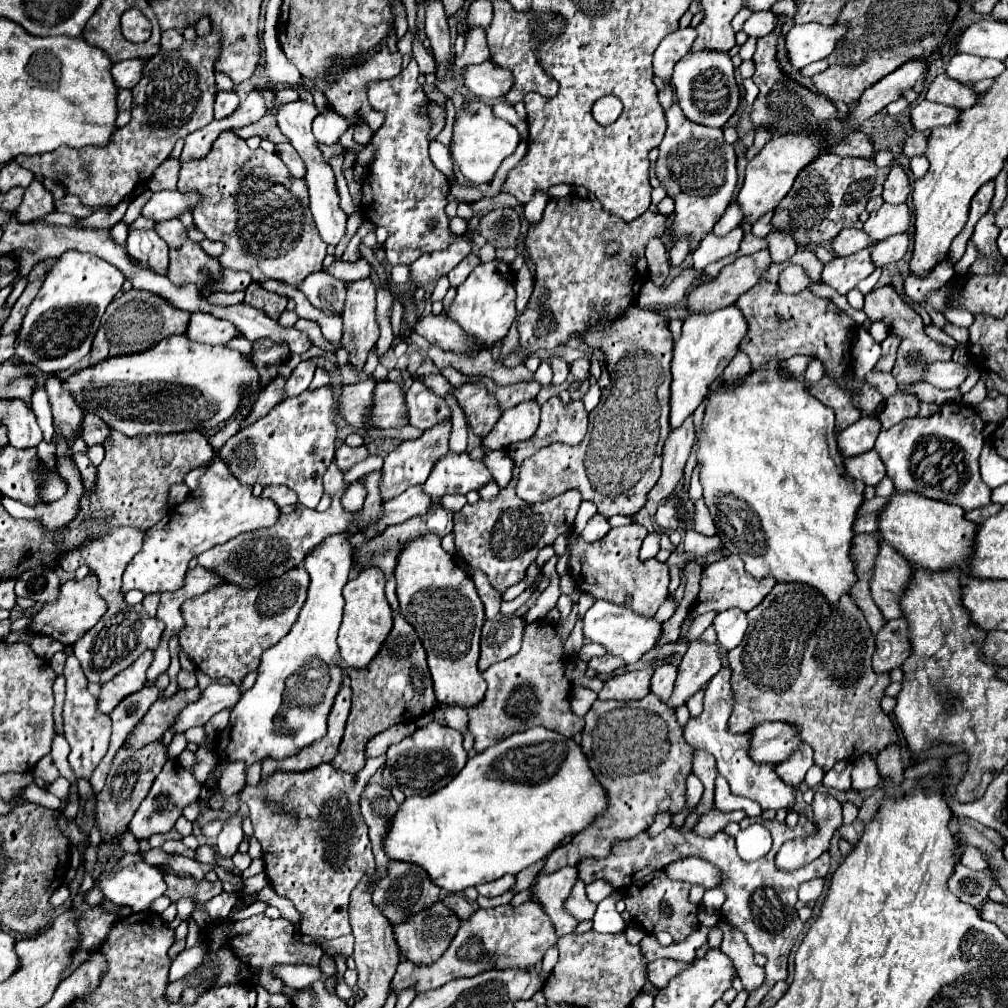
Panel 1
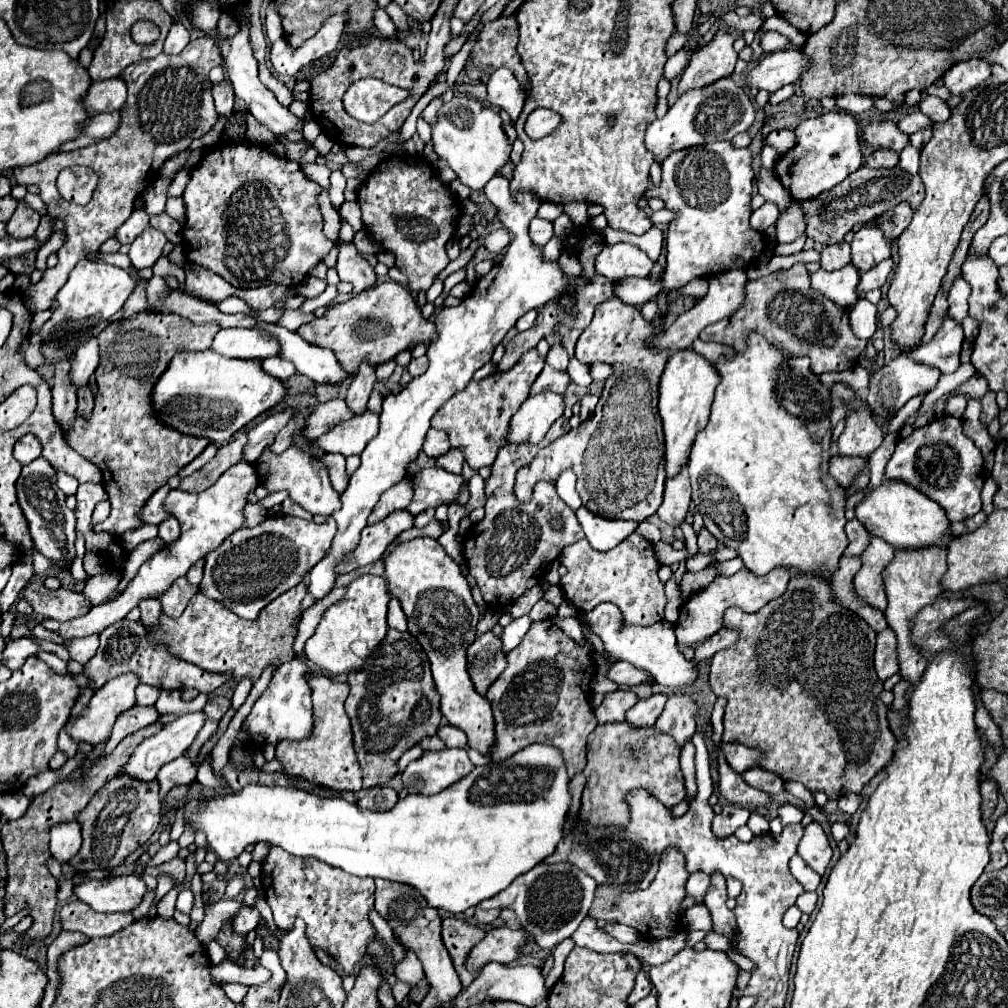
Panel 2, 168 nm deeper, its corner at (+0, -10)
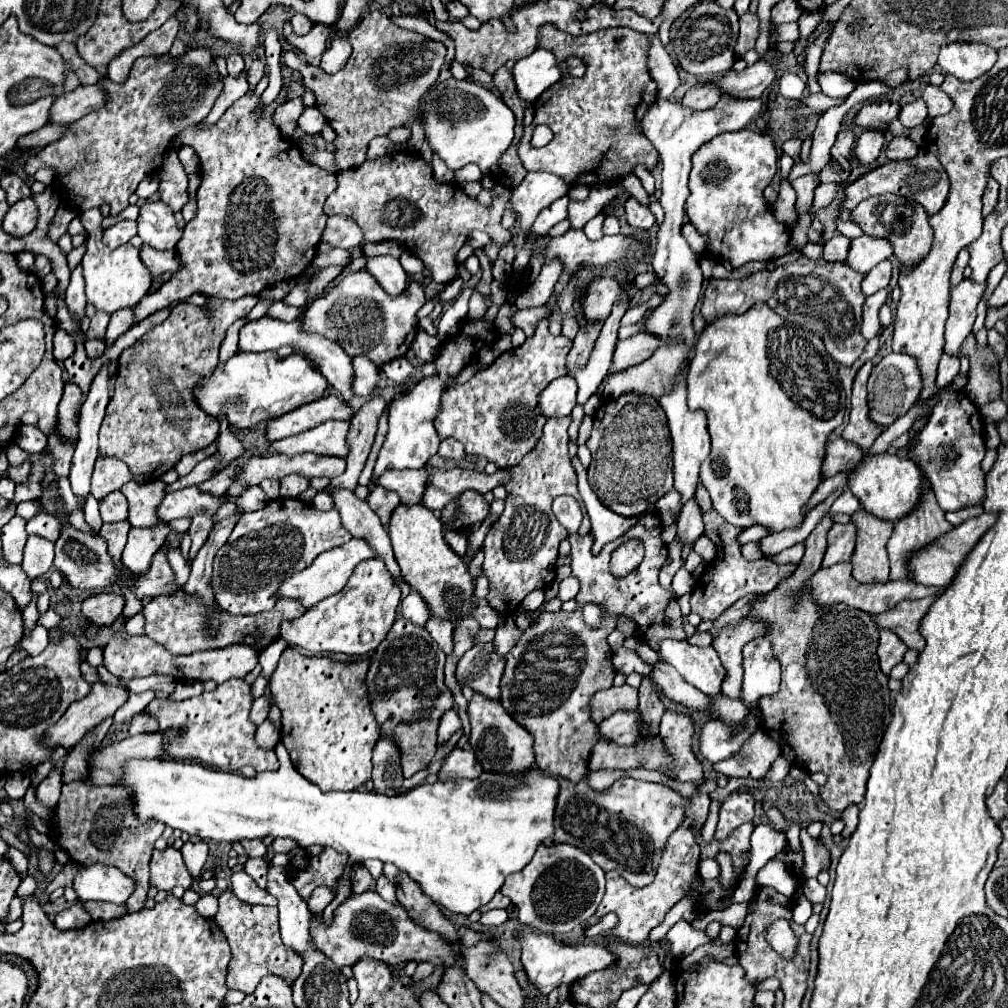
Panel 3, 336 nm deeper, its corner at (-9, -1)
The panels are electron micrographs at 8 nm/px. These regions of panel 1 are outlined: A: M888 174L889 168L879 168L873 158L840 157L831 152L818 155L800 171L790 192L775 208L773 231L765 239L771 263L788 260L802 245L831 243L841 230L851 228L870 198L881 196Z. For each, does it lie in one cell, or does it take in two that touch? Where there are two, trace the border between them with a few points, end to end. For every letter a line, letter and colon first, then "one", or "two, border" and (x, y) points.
A: two, border (773, 230), (786, 230), (800, 246)

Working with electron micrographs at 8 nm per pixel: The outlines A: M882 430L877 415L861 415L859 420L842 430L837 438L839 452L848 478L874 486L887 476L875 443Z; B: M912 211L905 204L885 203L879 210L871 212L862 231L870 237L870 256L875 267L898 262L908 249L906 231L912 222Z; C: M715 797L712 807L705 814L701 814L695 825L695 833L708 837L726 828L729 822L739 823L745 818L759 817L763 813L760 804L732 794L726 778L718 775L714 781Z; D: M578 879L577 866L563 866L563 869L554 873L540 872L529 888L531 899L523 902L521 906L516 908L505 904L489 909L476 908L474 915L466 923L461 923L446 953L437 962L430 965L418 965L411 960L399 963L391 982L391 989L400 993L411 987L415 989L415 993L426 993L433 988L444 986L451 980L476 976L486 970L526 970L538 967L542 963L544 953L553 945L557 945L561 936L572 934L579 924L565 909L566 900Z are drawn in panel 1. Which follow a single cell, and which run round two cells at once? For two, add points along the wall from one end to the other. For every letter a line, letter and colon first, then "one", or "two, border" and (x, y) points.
A: two, border (874, 449), (872, 448), (864, 453), (857, 453), (843, 459)
B: two, border (905, 233), (890, 235), (871, 245)
C: two, border (713, 805), (727, 812), (740, 808), (747, 815)
D: two, border (530, 899), (534, 900), (549, 917), (555, 934), (559, 938)

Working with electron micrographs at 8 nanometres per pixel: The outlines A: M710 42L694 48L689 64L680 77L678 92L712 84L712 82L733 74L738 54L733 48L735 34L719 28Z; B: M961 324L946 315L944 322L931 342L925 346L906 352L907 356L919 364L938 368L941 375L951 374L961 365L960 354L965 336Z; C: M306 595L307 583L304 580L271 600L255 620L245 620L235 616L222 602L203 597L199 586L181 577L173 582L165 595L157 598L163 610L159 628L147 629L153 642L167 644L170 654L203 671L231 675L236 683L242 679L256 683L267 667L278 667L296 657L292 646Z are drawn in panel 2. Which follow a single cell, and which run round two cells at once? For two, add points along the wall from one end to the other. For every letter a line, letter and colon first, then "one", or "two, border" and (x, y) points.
A: one
B: one
C: two, border (198, 592), (186, 604), (177, 618), (163, 615)

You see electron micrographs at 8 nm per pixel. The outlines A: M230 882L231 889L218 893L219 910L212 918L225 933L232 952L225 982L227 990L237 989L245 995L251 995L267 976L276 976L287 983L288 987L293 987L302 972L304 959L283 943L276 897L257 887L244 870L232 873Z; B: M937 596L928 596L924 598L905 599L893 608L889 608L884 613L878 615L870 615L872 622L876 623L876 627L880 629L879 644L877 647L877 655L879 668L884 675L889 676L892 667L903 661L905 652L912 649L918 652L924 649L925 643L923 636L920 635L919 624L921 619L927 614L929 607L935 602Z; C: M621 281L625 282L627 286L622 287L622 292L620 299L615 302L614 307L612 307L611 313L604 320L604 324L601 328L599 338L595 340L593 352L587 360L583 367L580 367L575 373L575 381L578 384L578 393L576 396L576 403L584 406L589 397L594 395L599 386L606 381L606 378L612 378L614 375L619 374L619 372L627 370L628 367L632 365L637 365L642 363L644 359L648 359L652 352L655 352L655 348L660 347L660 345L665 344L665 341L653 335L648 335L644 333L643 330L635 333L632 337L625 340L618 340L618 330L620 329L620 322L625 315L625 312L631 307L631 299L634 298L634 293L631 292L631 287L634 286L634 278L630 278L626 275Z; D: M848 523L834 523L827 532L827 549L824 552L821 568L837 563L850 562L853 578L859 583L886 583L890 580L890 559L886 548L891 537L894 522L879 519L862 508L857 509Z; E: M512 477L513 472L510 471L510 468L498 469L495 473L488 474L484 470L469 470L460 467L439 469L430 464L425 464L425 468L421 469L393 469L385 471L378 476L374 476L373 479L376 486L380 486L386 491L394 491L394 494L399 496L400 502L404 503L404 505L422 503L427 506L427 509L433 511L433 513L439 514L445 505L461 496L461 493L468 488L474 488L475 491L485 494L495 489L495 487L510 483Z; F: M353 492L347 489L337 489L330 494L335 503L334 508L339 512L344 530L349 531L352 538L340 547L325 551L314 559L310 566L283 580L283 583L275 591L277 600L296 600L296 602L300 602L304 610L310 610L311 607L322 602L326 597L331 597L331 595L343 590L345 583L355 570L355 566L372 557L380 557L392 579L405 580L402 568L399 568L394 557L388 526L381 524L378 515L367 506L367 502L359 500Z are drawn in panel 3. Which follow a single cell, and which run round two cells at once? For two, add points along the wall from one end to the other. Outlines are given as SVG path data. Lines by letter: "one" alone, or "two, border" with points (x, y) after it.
A: two, border (231, 888), (244, 902), (264, 904), (277, 908)
B: two, border (880, 630), (890, 630), (908, 648)
C: two, border (618, 340), (608, 366), (608, 377)
D: two, border (850, 520), (855, 528), (854, 549), (850, 561)
E: two, border (425, 468), (427, 479), (421, 497), (422, 502)
F: two, border (352, 537), (362, 538), (370, 546), (375, 556)

